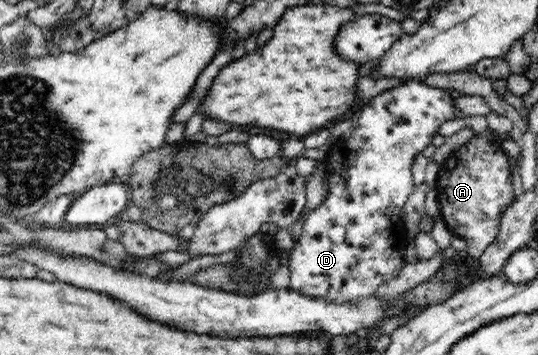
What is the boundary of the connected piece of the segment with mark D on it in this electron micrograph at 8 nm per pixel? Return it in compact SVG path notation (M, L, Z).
M416 80L409 81L408 83L402 82L396 87L379 93L369 99L366 104L363 104L358 112L351 114L350 120L353 123L353 131L350 136L345 137L346 142L344 142L344 146L346 146L346 150L342 150L338 156L333 154L330 156L330 160L325 160L326 176L328 176L327 194L322 203L306 215L303 226L304 231L292 249L292 254L289 256L288 268L290 270L290 283L288 288L297 293L302 293L304 296L324 297L326 301L356 301L359 300L360 297L376 295L378 286L382 286L384 282L388 282L390 278L394 278L396 274L400 274L400 270L406 265L403 254L405 252L403 243L406 234L401 222L401 212L408 196L413 192L416 185L413 181L413 160L422 154L421 152L424 148L430 146L432 137L439 134L438 130L440 130L440 126L444 122L460 118L460 113L456 111L453 100L454 98L452 98L446 90L442 88L432 88Z

